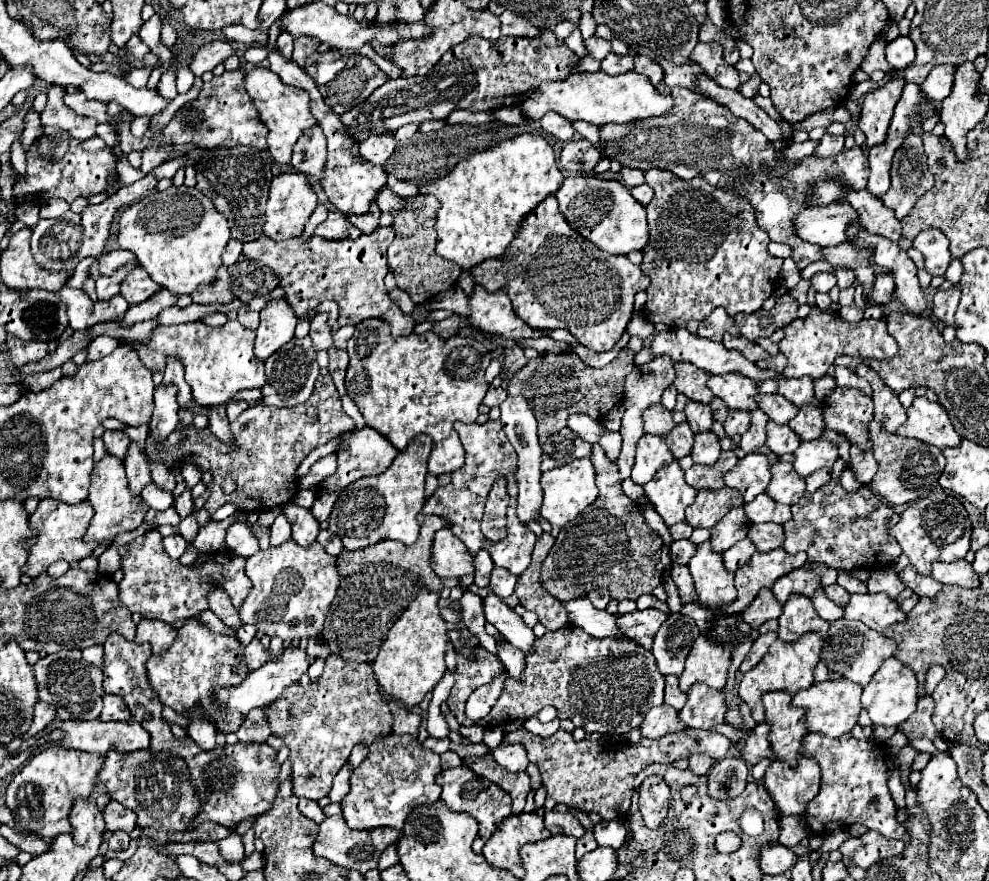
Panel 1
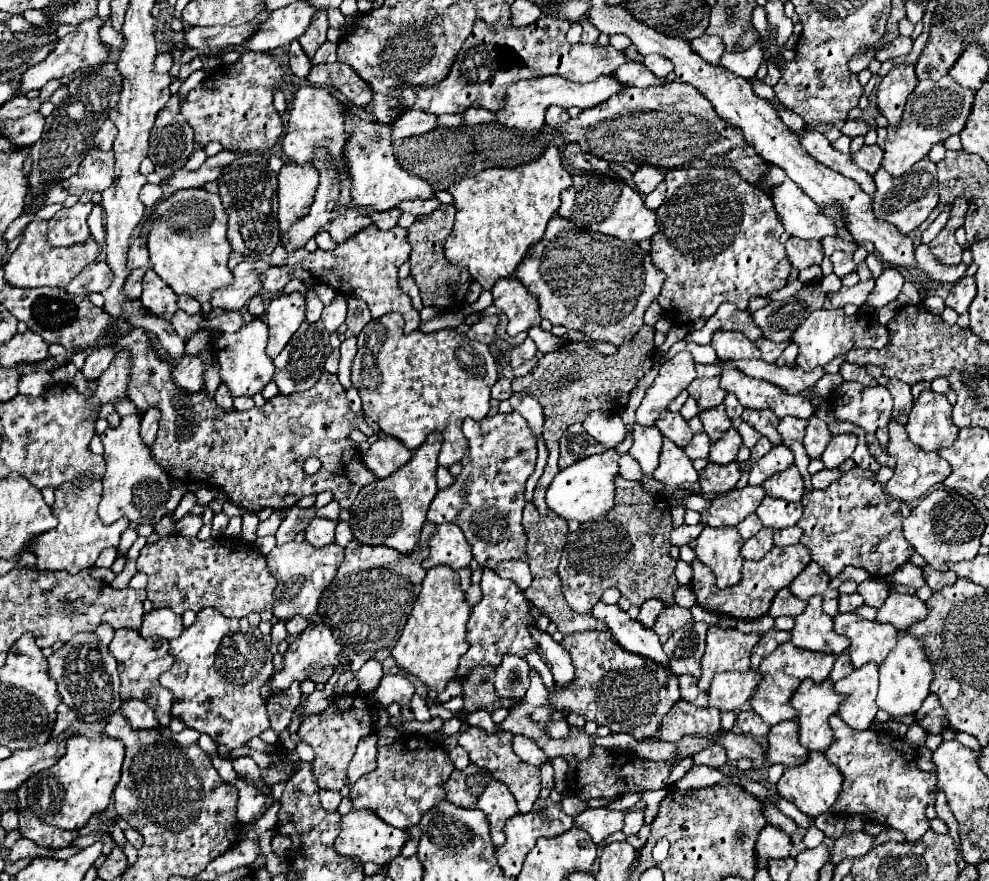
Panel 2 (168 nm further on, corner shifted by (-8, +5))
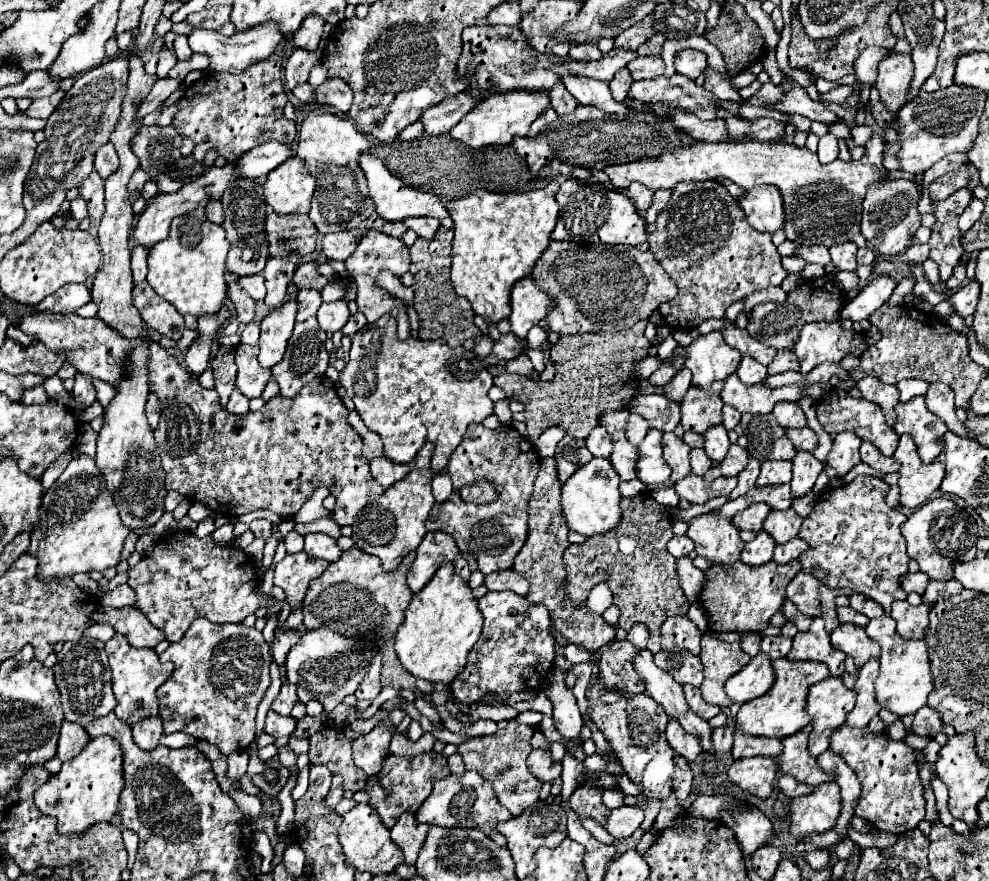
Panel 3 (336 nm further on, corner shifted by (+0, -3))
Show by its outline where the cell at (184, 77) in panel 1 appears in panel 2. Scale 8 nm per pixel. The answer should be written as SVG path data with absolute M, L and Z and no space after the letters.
M197 70L197 72L193 72L183 84L181 84L181 88L179 88L179 92L183 92L183 94L187 94L189 90L193 90L193 88L197 88L201 82L203 82L203 78L207 76L207 72L205 70Z

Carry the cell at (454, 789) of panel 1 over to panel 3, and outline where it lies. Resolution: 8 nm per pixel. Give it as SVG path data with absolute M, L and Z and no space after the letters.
M465 772L461 776L449 774L447 778L437 780L431 796L417 810L415 818L417 822L443 826L443 828L479 828L481 832L485 832L485 836L495 840L499 846L505 846L507 840L497 832L497 824L501 820L509 820L511 812L499 804L491 782L487 782L477 772Z

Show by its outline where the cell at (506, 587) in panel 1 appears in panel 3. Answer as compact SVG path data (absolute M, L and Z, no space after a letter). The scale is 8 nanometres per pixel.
M509 568L509 570L499 570L499 572L493 572L493 574L489 574L489 576L485 576L485 586L489 588L489 590L511 590L511 592L515 592L515 594L519 594L519 596L525 596L527 594L527 590L529 590L529 584L527 584L527 580L521 576L521 574L517 574L513 568Z

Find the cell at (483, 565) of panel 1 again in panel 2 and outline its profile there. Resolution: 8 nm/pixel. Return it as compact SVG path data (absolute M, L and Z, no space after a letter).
M483 568L481 590L483 590L483 600L473 608L467 622L469 650L465 652L463 660L459 660L459 678L469 674L469 670L479 664L497 666L503 654L525 656L529 650L537 648L535 640L527 632L527 626L533 622L533 618L529 616L529 602L525 600L523 590L511 584L511 580L499 578L491 568Z

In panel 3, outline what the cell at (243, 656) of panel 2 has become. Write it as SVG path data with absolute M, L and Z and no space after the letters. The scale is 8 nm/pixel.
M197 618L189 626L185 636L179 642L171 644L159 658L175 664L175 670L169 680L157 688L159 716L163 720L165 734L191 734L197 740L207 740L209 744L219 746L223 754L249 748L249 744L255 740L257 706L271 684L271 652L263 634L257 628L247 628L243 624L213 624L207 618Z

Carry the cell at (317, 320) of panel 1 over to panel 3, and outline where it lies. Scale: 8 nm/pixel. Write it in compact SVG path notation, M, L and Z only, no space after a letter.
M343 298L343 300L335 300L335 302L323 302L317 312L317 320L325 332L341 330L349 320L347 300Z

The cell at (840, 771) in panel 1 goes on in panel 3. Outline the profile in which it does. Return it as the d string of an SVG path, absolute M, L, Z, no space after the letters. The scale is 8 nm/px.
M843 724L831 736L831 750L847 762L861 782L861 800L855 816L861 816L869 820L869 824L891 834L913 830L921 820L925 820L923 784L919 778L915 752L903 740L893 740L887 734L875 734L867 726L851 728Z

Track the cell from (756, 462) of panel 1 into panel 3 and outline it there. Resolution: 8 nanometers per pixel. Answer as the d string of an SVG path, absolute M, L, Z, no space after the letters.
M767 460L761 466L761 474L757 478L757 486L787 484L787 482L791 482L791 462L773 462L773 460Z

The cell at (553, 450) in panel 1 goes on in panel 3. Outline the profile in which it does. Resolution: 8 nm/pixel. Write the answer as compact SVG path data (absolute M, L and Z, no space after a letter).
M567 436L559 442L555 460L557 460L559 480L565 484L565 480L569 480L571 474L575 474L581 466L585 466L591 460L591 452L585 448L585 440Z

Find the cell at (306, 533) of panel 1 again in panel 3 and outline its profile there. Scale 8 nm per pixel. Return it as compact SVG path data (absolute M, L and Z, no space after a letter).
M307 534L305 552L313 558L323 558L327 562L335 562L343 554L341 548L337 546L337 542L333 538L329 538L327 534Z

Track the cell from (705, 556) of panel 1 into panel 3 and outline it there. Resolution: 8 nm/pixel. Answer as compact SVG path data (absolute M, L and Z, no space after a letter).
M715 512L701 514L689 520L687 536L695 544L695 552L703 558L711 558L715 564L731 568L745 546L739 536L739 528L731 524L731 518Z

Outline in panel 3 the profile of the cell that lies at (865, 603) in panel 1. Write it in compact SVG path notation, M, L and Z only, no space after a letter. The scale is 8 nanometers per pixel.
M907 600L895 602L891 608L891 618L897 622L897 632L903 638L923 640L927 624L929 624L931 608L933 608L933 604L911 606Z

